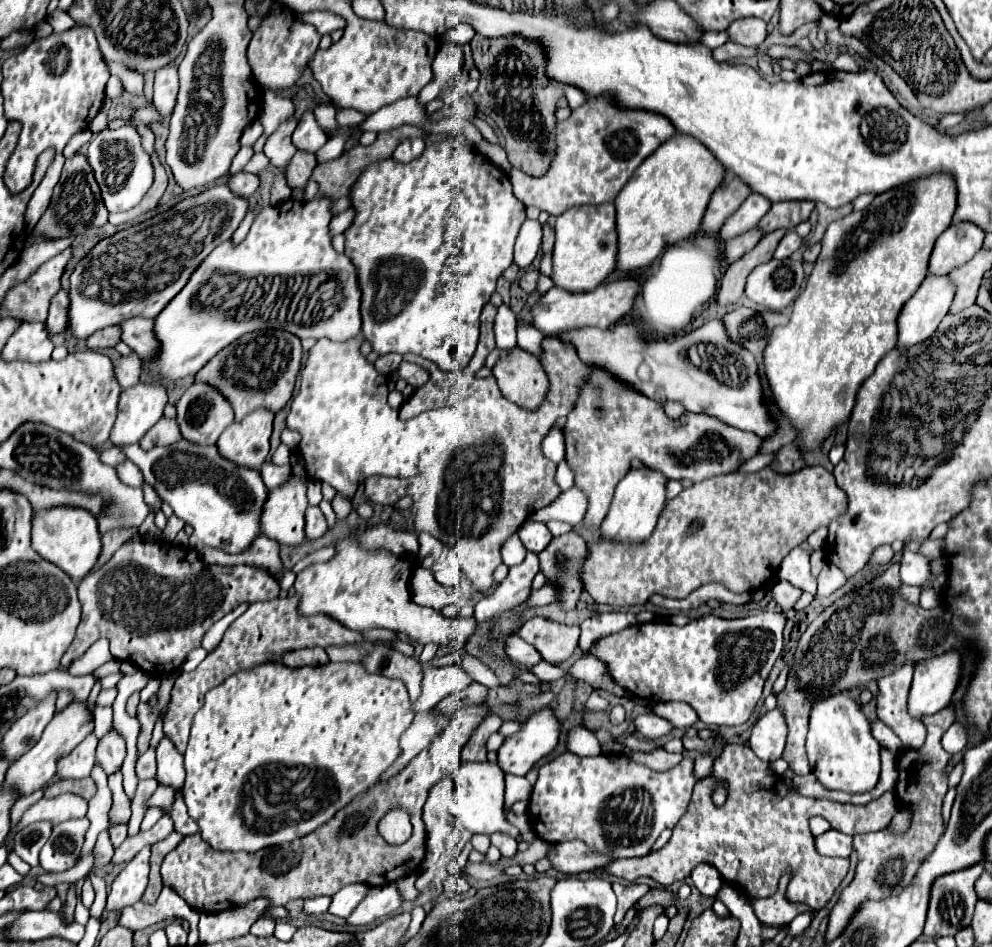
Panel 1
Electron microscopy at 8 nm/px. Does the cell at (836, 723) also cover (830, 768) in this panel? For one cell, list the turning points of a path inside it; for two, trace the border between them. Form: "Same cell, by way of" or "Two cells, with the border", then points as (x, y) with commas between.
Same cell, by way of (840, 745), (846, 762)

